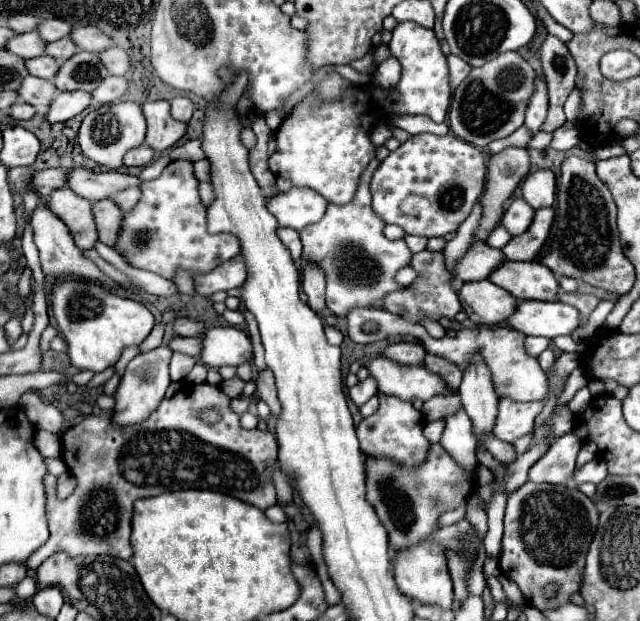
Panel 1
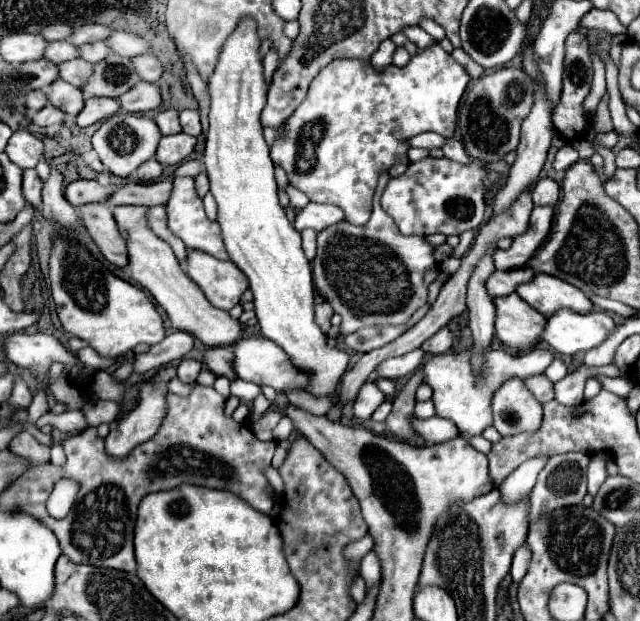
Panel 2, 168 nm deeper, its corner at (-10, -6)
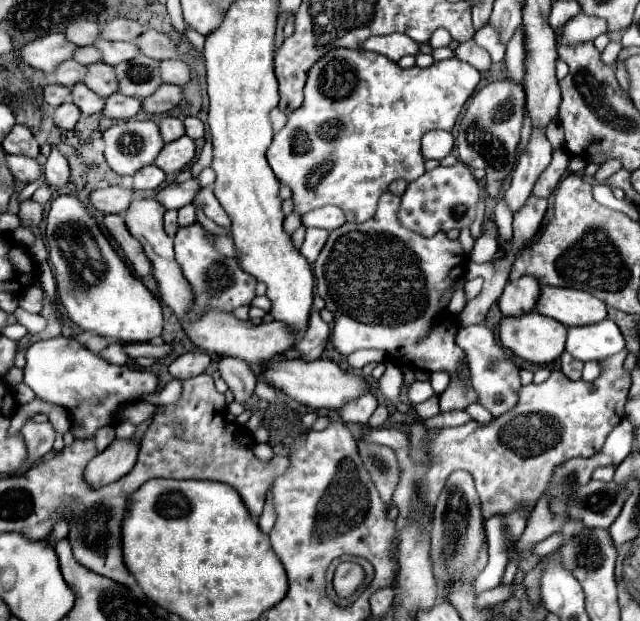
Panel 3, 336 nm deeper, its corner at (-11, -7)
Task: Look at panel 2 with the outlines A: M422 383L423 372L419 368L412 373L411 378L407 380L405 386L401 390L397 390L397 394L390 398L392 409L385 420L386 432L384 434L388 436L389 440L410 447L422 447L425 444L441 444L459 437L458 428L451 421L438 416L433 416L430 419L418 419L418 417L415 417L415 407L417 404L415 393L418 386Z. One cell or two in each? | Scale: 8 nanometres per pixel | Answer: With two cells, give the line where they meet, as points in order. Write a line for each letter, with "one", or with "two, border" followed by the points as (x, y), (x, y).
A: two, border (415, 417), (411, 421), (411, 427), (426, 443)

